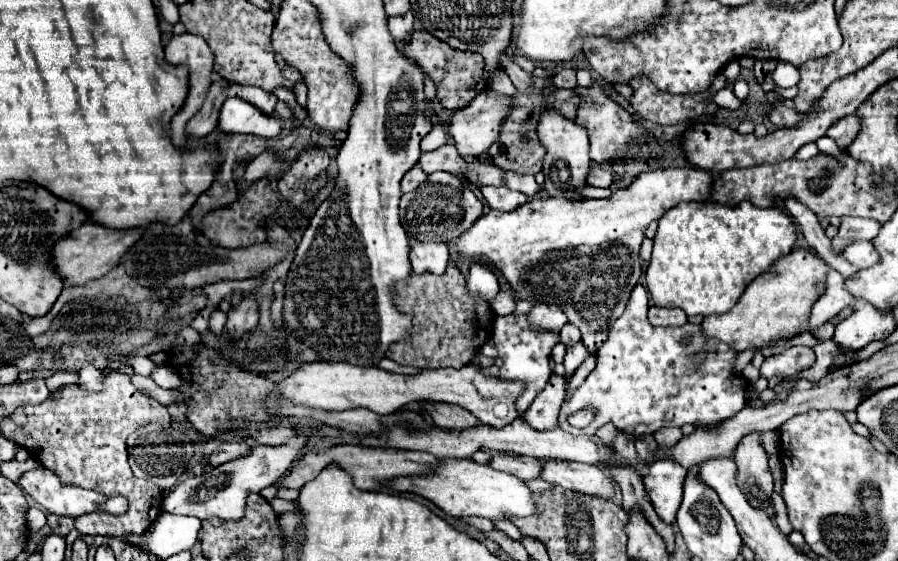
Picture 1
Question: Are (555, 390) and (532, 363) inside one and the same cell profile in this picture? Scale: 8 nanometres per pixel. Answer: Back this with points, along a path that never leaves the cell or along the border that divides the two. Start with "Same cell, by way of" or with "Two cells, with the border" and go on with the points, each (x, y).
Two cells, with the border (522, 415), (532, 407), (533, 400), (536, 400), (542, 389), (545, 389), (552, 375)

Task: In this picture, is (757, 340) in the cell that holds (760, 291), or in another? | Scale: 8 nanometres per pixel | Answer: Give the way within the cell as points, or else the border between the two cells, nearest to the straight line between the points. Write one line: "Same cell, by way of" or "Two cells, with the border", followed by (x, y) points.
Same cell, by way of (747, 334)

